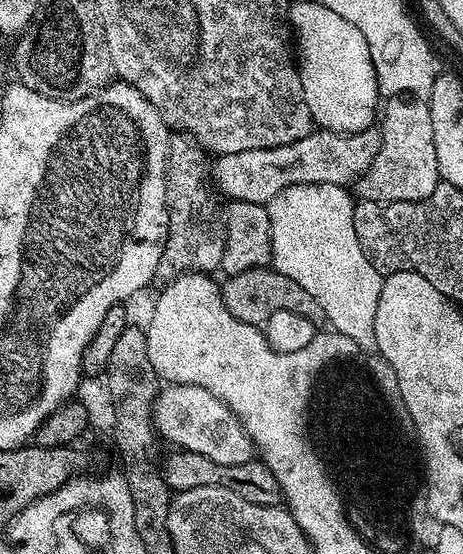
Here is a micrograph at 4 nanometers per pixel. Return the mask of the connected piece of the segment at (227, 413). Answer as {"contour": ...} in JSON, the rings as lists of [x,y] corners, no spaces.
{"contour":[[[166,383],[153,401],[153,426],[158,437],[170,440],[173,446],[187,452],[198,452],[220,464],[248,464],[254,459],[253,439],[241,424],[241,419],[215,398],[211,390],[194,384]]]}

